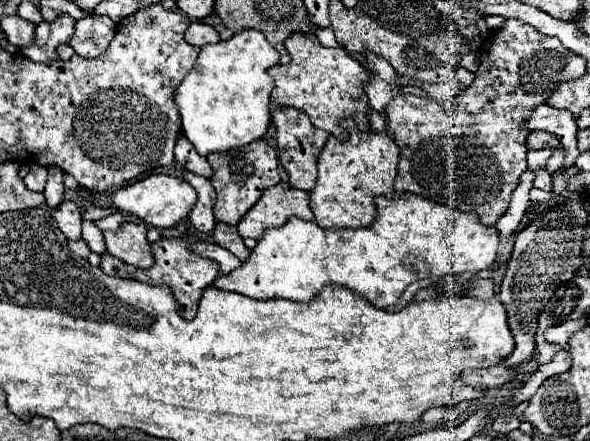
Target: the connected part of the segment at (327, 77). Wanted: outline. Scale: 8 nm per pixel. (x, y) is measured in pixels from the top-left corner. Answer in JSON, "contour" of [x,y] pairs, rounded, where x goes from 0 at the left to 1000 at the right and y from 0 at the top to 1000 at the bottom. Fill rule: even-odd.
{"contour":[[[517,75],[490,79],[490,88],[483,88],[483,111],[493,125],[493,143],[466,147],[453,161],[466,184],[459,224],[469,243],[500,243],[520,256],[534,288],[551,293],[561,306],[578,302],[571,279],[575,270],[598,270],[612,297],[629,290],[619,261],[625,229],[615,206],[615,188],[625,179],[625,170],[605,134],[598,134],[581,107],[547,107],[537,88]]]}

